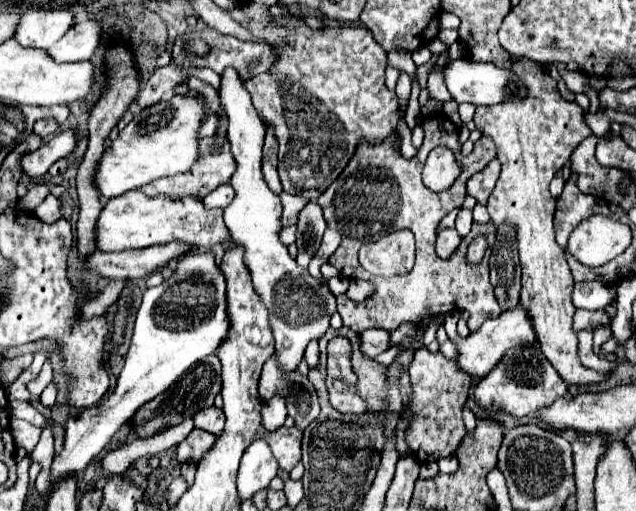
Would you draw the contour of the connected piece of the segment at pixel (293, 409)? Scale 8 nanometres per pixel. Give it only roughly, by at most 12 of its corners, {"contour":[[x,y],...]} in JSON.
{"contour":[[274,354],[262,368],[262,400],[286,396],[288,416],[302,430],[320,414],[308,376],[278,368]]}

